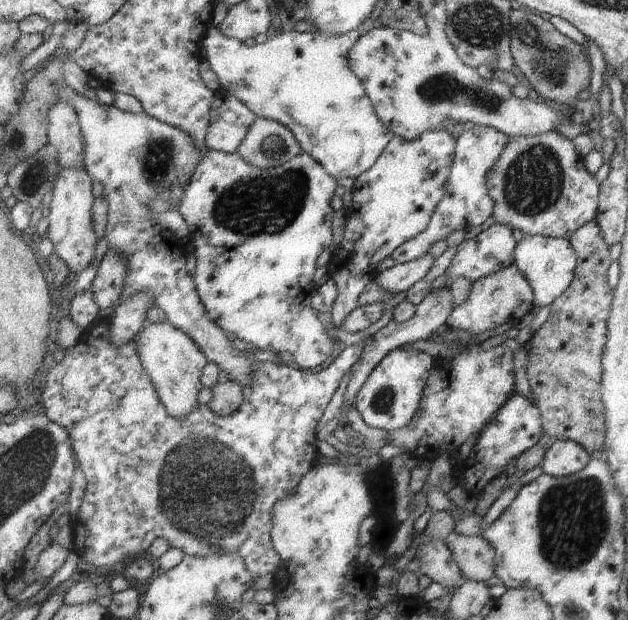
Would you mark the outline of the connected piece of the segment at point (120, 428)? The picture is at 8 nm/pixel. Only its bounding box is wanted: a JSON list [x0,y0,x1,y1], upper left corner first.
[41,316,369,580]

